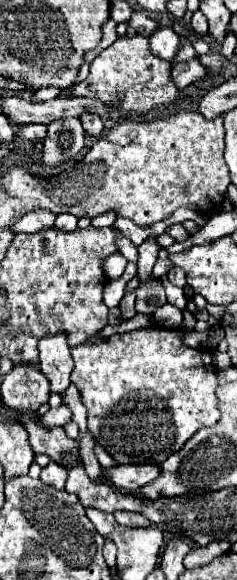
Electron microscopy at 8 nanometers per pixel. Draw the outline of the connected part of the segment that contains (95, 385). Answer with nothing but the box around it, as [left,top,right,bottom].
[71,326,219,464]

